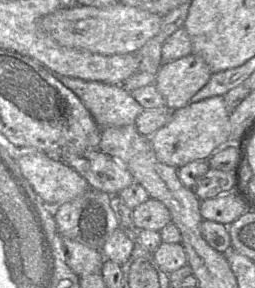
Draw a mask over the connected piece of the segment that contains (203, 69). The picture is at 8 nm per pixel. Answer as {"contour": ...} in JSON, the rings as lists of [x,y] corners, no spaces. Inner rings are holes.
{"contour":[[[191,53],[174,61],[163,63],[154,85],[166,101],[169,111],[187,104],[210,79],[212,72],[199,56]]]}

